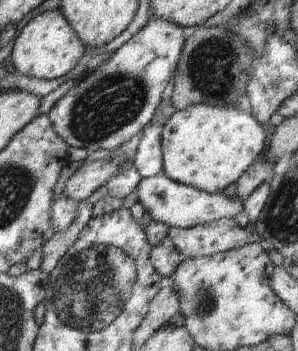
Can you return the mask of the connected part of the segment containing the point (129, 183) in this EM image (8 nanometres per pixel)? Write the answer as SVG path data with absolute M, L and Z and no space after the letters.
M125 161L123 170L112 177L112 179L98 188L88 199L87 202L93 207L95 203L102 201L102 199L110 196L123 200L126 195L130 195L138 183L140 183L141 175L136 171L133 161Z

